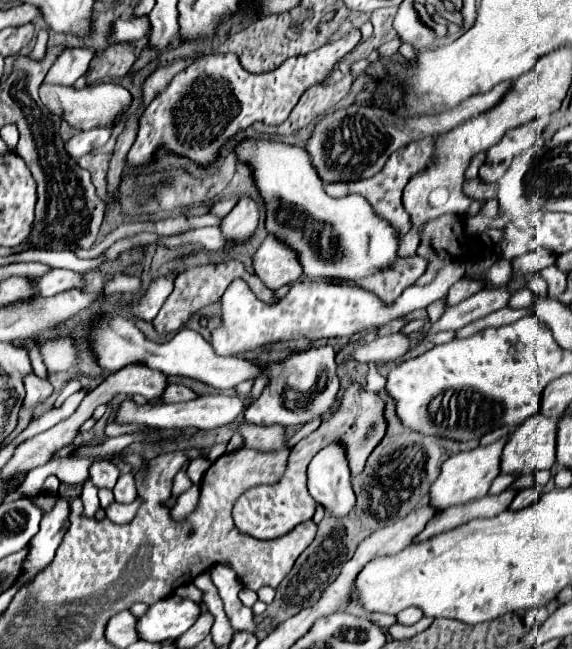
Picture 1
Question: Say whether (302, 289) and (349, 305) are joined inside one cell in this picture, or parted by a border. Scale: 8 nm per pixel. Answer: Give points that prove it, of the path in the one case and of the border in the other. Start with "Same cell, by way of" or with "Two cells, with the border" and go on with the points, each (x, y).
Same cell, by way of (329, 299), (348, 308)

